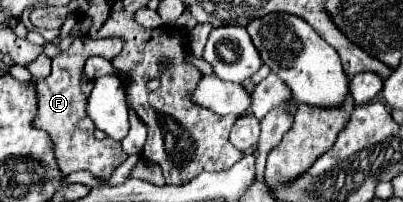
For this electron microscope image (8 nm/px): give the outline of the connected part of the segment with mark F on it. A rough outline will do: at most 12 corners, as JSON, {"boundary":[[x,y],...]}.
{"boundary":[[77,37],[37,81],[37,117],[63,175],[109,183],[127,159],[121,143],[93,137],[79,89],[89,56],[112,60],[117,37]]}

